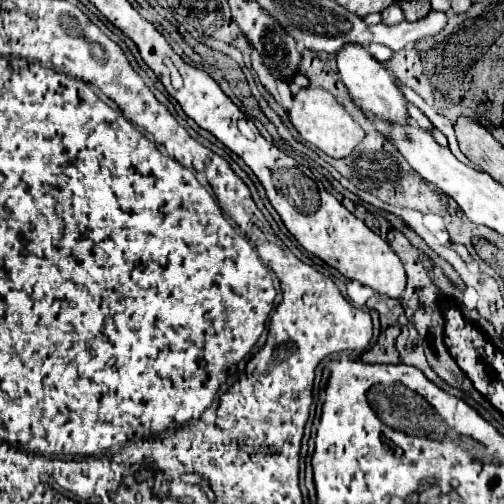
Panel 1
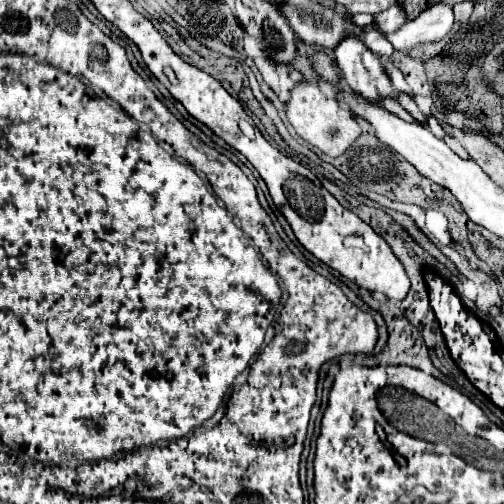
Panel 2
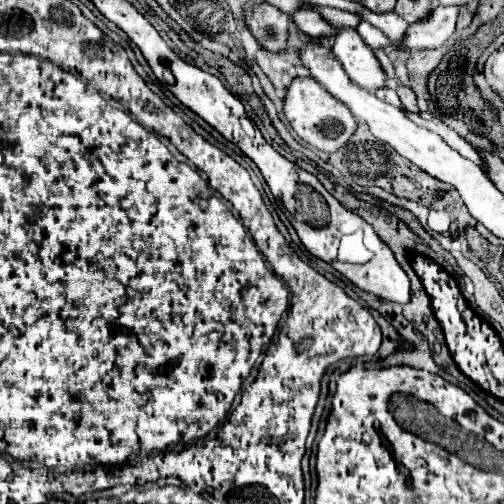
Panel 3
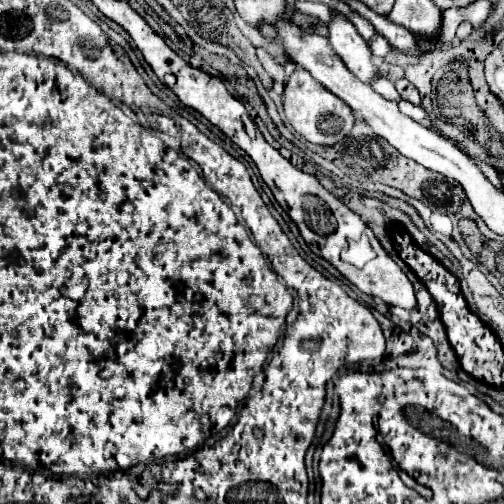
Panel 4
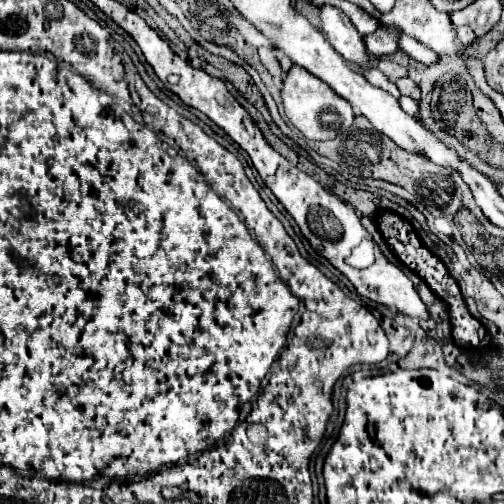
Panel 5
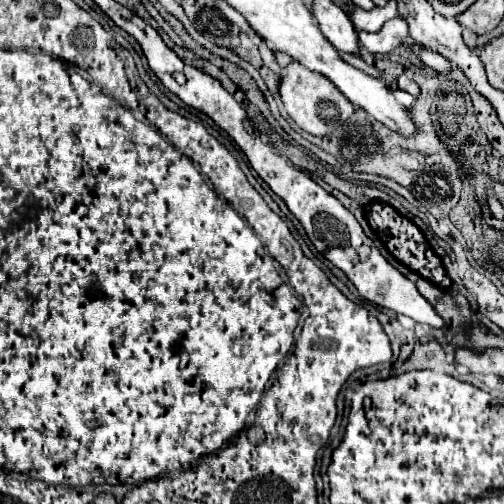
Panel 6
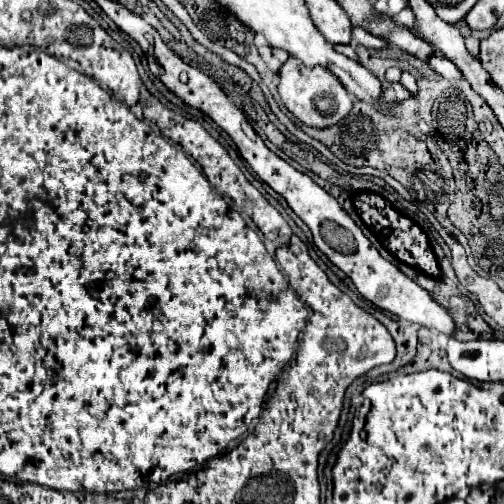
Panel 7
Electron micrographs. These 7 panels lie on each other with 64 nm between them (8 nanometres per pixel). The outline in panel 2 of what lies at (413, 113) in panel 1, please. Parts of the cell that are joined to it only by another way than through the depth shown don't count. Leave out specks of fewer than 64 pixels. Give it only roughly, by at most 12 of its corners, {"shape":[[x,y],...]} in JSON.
{"shape":[[398,92],[398,102],[418,122],[426,122],[414,98],[406,92]]}

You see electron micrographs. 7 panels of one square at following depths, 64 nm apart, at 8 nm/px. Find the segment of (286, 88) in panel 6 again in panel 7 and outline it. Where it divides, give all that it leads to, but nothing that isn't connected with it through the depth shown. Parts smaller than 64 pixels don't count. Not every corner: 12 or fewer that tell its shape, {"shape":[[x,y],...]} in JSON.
{"shape":[[282,64],[280,100],[318,128],[340,122],[354,98],[324,66]]}

